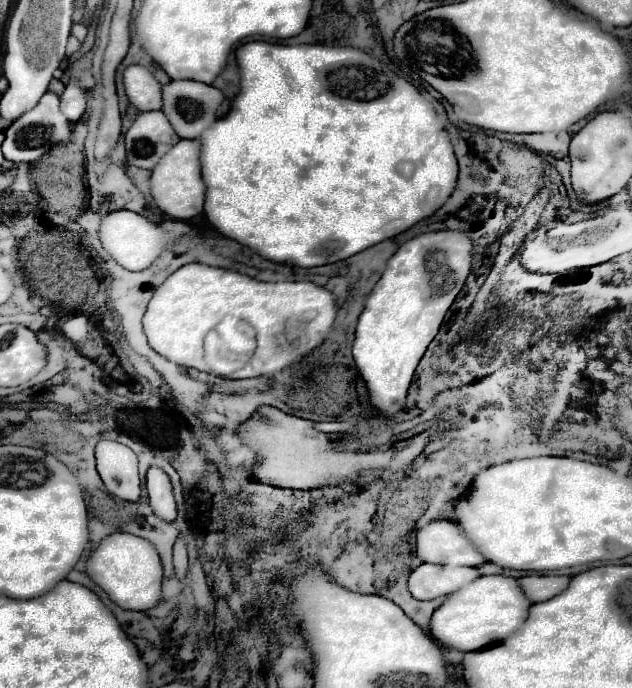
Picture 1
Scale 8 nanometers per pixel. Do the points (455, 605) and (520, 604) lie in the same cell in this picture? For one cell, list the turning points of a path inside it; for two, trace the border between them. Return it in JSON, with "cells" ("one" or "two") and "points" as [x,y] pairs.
{"cells":"one","points":[[492,597]]}

